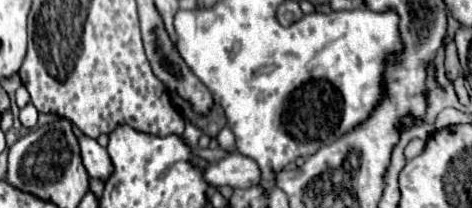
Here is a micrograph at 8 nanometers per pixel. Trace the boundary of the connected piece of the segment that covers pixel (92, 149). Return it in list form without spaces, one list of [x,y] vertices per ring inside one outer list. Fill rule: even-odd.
[[[80,135],[78,143],[80,143],[82,161],[84,161],[84,167],[86,167],[88,175],[106,181],[112,173],[112,161],[108,157],[108,151],[104,147],[100,147],[96,143],[96,139],[86,137],[86,135]]]

